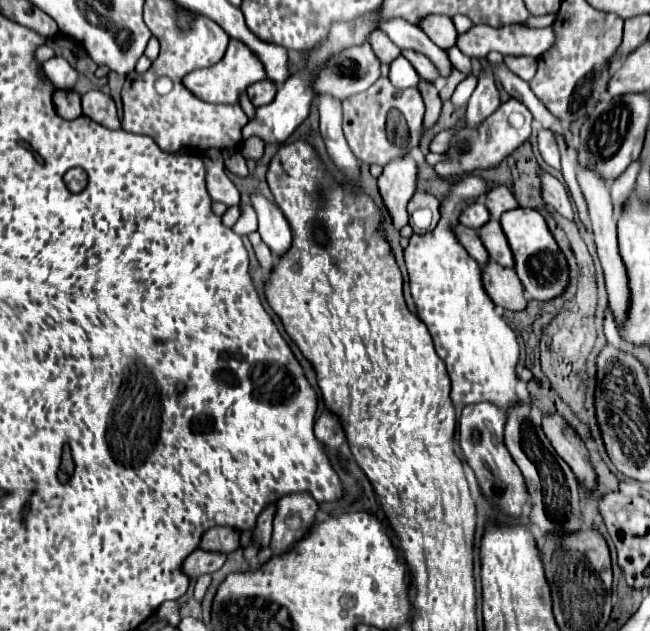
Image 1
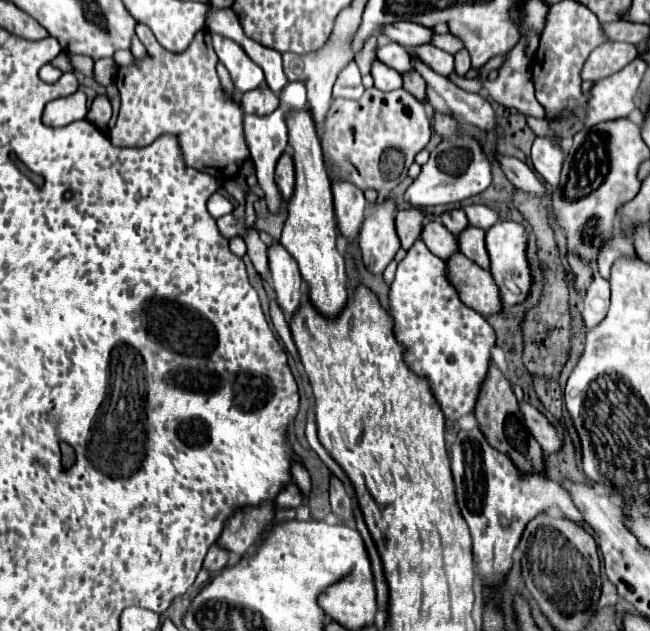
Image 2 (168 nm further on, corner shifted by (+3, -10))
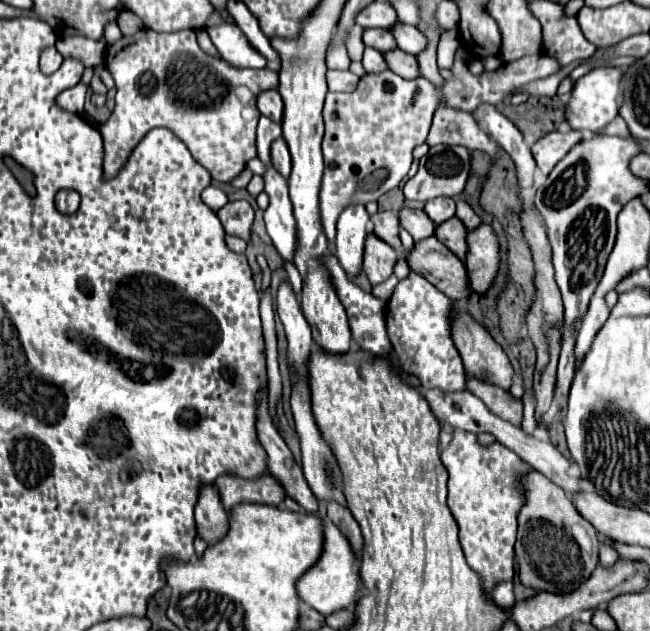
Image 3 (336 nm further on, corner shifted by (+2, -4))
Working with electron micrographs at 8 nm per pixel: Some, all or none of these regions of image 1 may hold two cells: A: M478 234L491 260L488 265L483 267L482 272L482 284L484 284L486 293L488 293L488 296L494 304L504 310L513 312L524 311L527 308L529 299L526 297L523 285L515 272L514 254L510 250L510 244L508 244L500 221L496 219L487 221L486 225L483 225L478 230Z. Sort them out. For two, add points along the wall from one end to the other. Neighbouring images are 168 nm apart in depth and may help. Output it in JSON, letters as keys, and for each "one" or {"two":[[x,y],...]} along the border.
{"A":{"two":[[491,260],[508,268],[514,268]]}}

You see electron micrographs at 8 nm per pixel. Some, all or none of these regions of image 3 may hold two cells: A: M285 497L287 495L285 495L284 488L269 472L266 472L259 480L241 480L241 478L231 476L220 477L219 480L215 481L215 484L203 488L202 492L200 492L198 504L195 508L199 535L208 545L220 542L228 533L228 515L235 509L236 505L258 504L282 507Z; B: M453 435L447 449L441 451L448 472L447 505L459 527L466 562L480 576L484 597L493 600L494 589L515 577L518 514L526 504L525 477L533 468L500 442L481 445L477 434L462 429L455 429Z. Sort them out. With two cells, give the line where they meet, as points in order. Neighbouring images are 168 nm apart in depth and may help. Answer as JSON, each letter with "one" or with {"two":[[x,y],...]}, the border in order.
{"A":{"two":[[215,484],[214,486],[219,495],[221,505],[228,514]]},"B":"one"}

